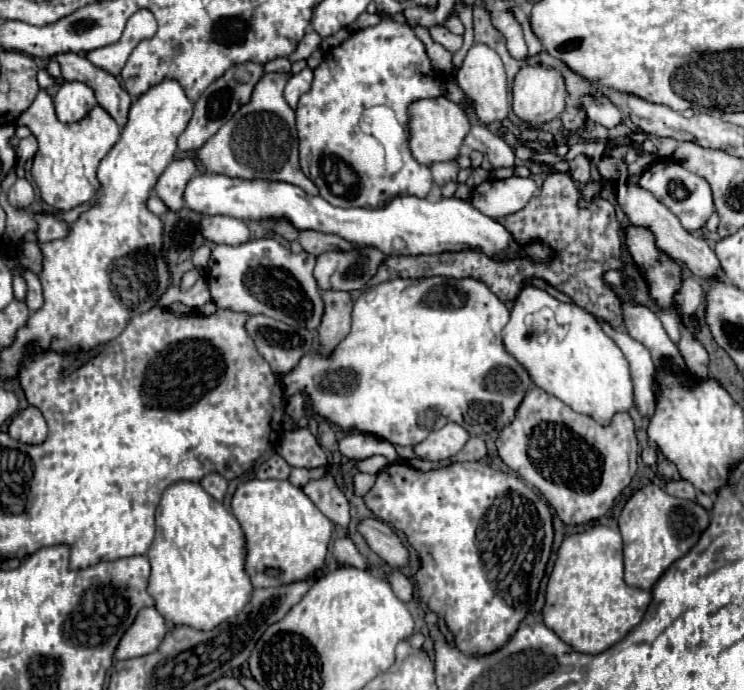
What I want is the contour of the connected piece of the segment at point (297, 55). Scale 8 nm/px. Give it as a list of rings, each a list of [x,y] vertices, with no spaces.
[[[309,32],[303,38],[303,42],[299,44],[299,48],[289,56],[289,60],[295,62],[295,60],[301,60],[301,58],[309,58],[311,52],[315,52],[319,48],[319,44],[321,44],[321,36],[317,32]]]

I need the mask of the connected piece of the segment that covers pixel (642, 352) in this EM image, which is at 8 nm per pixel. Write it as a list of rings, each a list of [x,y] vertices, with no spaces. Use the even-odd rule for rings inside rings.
[[[603,324],[603,330],[607,332],[607,336],[611,336],[615,340],[615,344],[621,348],[621,352],[625,354],[627,362],[629,362],[629,372],[633,378],[633,388],[635,388],[635,402],[637,408],[643,416],[651,416],[651,412],[655,410],[655,392],[653,392],[653,376],[655,376],[655,364],[651,360],[651,352],[637,340],[633,340],[625,328],[617,328],[613,330],[609,324]]]

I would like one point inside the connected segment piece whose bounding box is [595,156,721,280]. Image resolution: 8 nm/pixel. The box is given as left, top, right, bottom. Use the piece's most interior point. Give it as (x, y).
(644, 210)

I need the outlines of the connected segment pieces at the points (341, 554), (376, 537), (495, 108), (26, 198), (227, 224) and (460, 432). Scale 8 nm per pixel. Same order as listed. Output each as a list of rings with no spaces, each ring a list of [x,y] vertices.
[[[337,540],[333,546],[333,556],[339,564],[355,566],[355,568],[367,568],[367,560],[359,554],[355,544],[351,540]]]
[[[367,518],[359,524],[359,532],[367,540],[369,548],[383,558],[391,568],[403,568],[409,562],[409,552],[403,546],[401,538],[395,534],[395,530],[377,518]]]
[[[473,44],[465,56],[463,66],[457,70],[457,86],[465,92],[465,110],[473,110],[477,120],[483,124],[503,122],[509,116],[509,102],[507,102],[507,78],[503,70],[503,62],[495,50],[485,44]]]
[[[17,178],[15,184],[9,188],[7,192],[7,200],[11,206],[15,208],[27,208],[35,198],[35,192],[33,192],[33,186],[29,180],[25,178]]]
[[[203,216],[201,232],[207,240],[215,244],[229,244],[239,246],[251,240],[249,228],[243,220],[231,216]]]
[[[447,422],[443,428],[431,432],[423,442],[415,444],[413,452],[423,460],[445,460],[457,454],[467,440],[469,432],[463,426]]]

